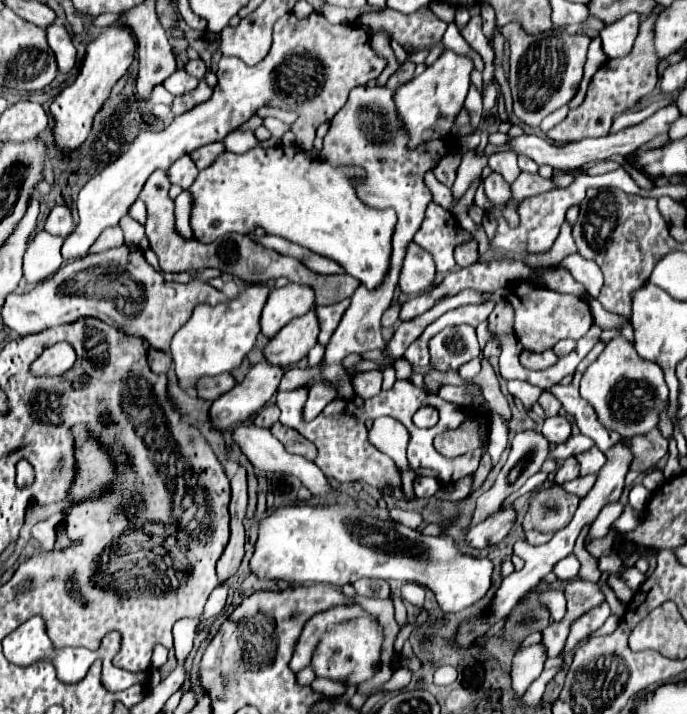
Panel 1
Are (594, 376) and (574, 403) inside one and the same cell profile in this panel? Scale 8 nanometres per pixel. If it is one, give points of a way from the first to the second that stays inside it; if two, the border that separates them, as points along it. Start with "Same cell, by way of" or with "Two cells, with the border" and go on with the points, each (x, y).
Two cells, with the border (604, 351), (596, 358), (595, 362), (592, 362), (586, 368), (579, 385), (582, 398), (590, 403), (598, 418)

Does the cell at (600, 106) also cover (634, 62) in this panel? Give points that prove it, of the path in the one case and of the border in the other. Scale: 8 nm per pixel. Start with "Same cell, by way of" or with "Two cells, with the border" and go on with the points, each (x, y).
Same cell, by way of (621, 70)

